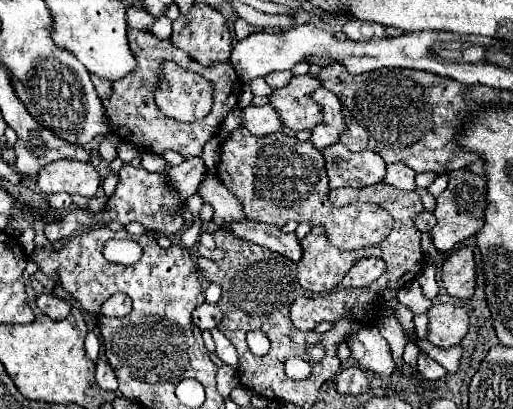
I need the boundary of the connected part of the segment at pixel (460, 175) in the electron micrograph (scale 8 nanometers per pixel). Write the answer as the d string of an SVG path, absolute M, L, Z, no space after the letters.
M467 168L455 170L449 174L447 188L437 196L437 206L433 210L437 224L431 230L431 242L439 252L453 250L457 244L461 244L465 238L475 236L479 228L483 226L483 214L485 214L485 178L479 174L469 172Z

